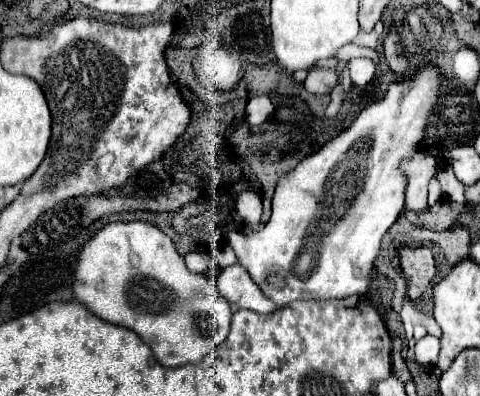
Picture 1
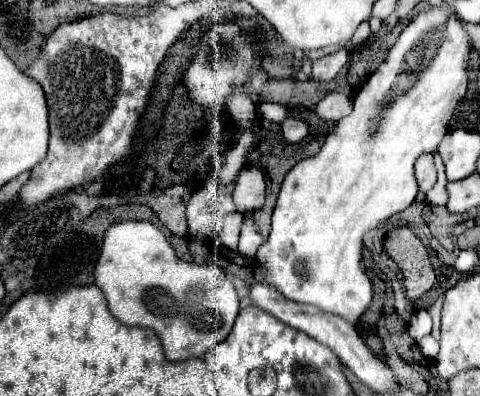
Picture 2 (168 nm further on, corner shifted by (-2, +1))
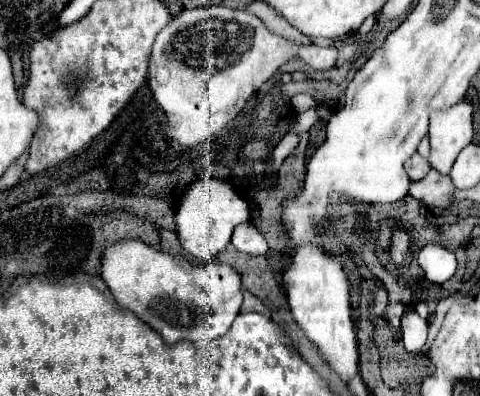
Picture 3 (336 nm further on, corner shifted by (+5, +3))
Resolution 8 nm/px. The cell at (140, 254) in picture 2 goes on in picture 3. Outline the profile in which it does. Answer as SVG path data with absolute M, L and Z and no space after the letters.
M142 239L116 241L106 247L102 253L100 277L108 285L116 303L158 331L166 345L174 345L178 341L204 345L224 335L242 305L240 275L230 265L190 265L182 257L156 251Z

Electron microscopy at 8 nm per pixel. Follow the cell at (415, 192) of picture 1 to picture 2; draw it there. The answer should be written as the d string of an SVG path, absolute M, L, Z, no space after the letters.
M423 153L417 159L415 177L417 177L421 193L427 193L435 185L435 165L433 165L433 155L431 153Z

